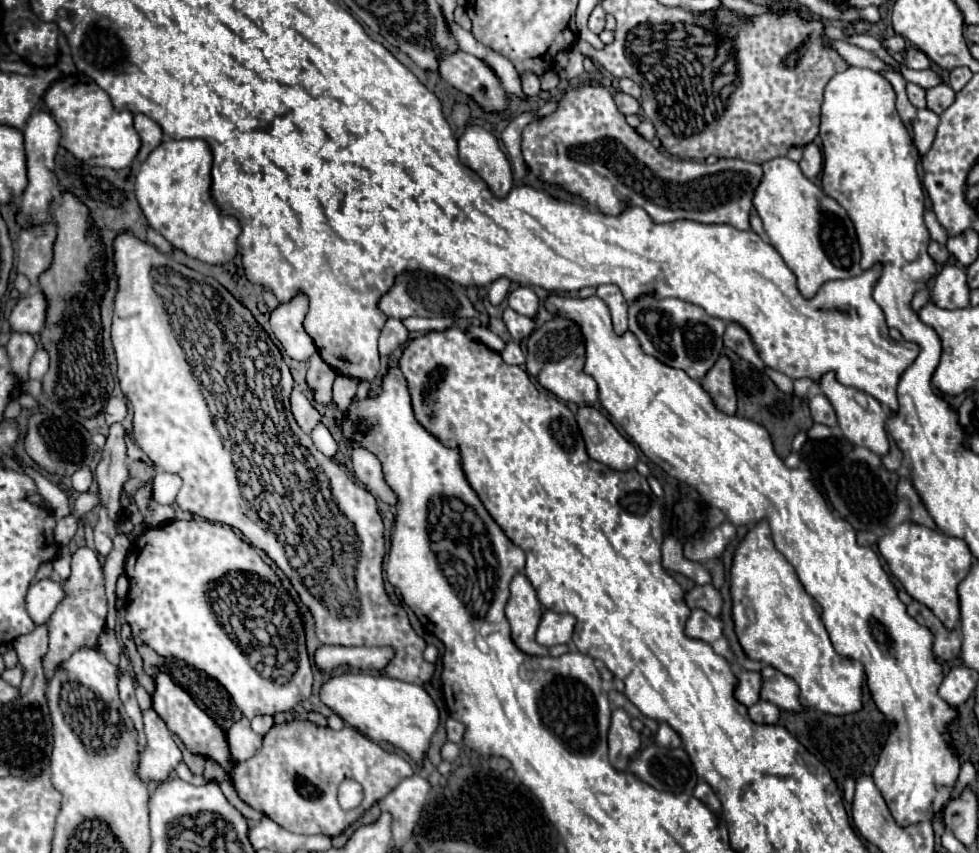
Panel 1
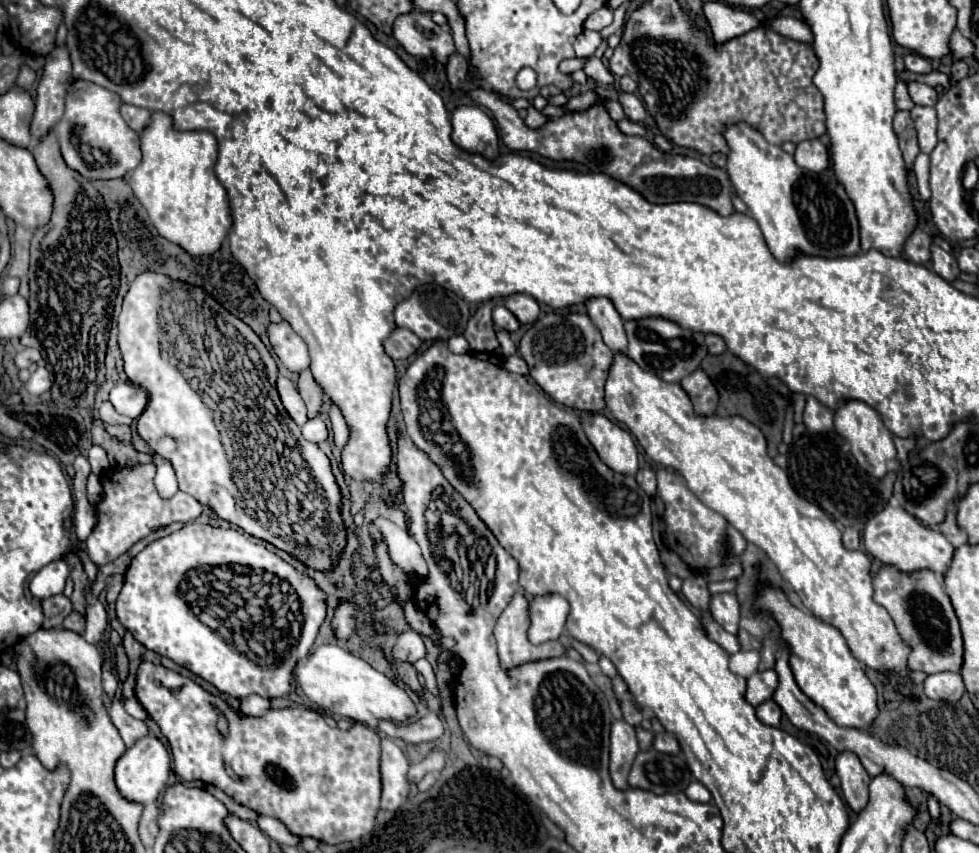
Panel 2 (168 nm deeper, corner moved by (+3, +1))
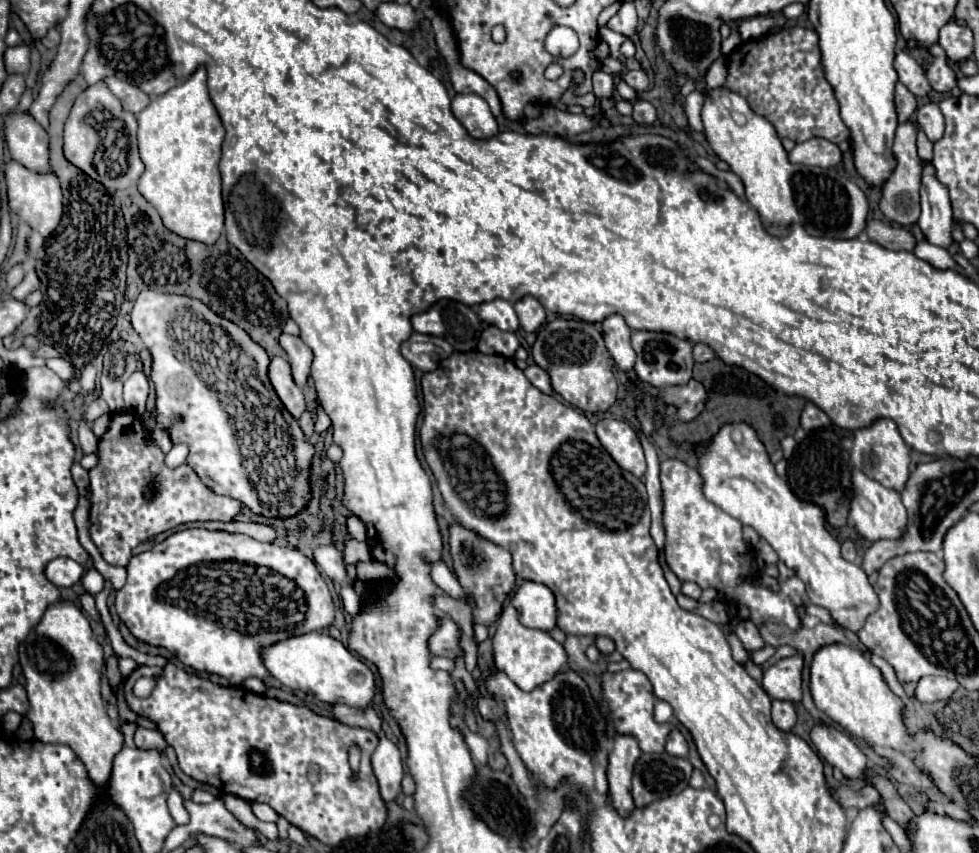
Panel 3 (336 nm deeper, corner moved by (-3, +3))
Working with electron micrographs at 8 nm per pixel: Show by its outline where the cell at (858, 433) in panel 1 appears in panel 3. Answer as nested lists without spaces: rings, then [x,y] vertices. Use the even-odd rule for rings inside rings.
[[[878,418],[870,426],[856,430],[854,434],[854,448],[852,448],[852,464],[856,470],[864,472],[868,478],[878,480],[888,488],[902,490],[904,482],[910,474],[910,448],[900,438],[896,424],[888,418]]]

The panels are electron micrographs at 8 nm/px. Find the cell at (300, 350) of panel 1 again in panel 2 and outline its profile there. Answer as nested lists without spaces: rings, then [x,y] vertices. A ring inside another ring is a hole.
[[[282,320],[280,324],[270,324],[268,336],[274,354],[290,372],[302,372],[310,366],[306,342],[290,328],[288,322]]]

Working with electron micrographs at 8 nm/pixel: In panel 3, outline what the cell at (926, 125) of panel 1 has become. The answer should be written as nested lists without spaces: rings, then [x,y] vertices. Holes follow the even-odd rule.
[[[926,102],[916,110],[916,122],[926,132],[930,142],[936,142],[944,136],[944,116],[934,102]]]

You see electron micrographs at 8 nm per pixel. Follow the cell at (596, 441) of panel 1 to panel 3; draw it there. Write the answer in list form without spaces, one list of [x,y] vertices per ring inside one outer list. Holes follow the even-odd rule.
[[[604,418],[596,424],[596,436],[612,460],[622,468],[642,478],[646,472],[646,460],[642,444],[634,428],[624,420]]]

